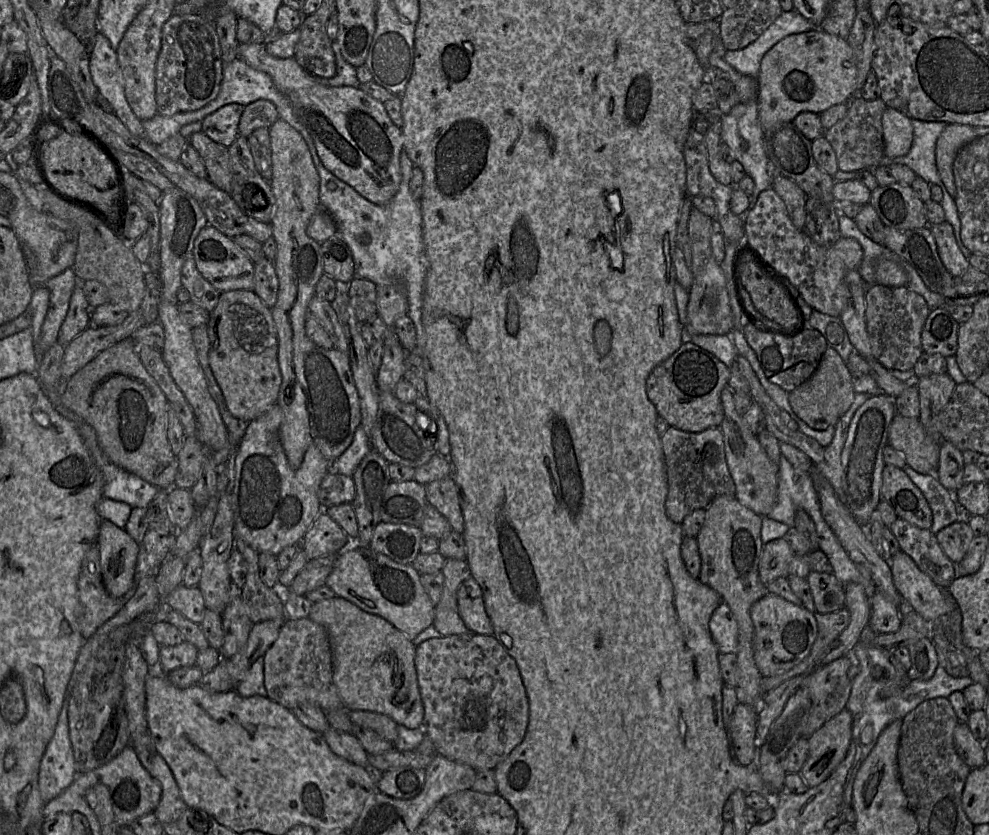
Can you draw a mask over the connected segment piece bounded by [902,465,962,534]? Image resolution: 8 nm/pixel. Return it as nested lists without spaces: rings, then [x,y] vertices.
[[[907,465],[902,470],[921,490],[931,508],[930,531],[933,534],[956,521],[962,521],[962,507],[958,514],[955,494],[942,486],[935,474],[917,473]]]

